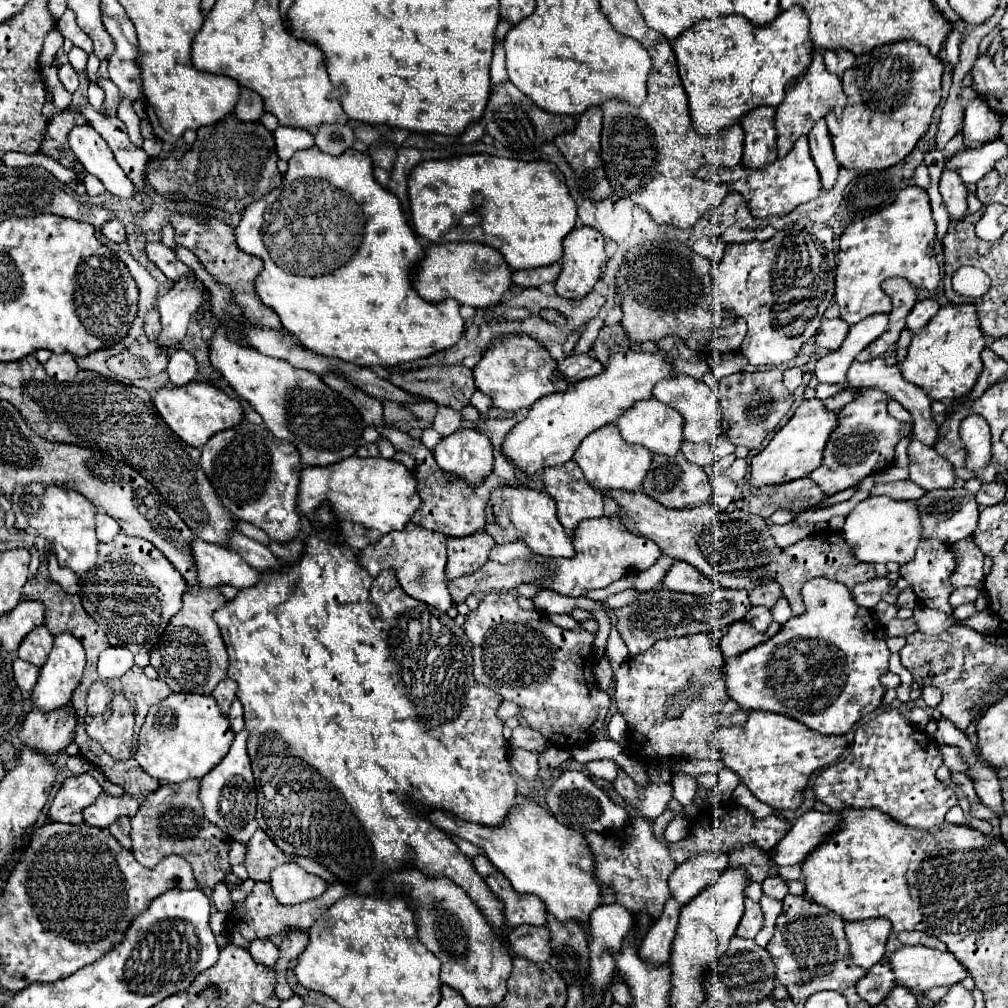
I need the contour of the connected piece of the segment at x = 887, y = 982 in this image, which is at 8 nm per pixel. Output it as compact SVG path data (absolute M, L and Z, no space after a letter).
M882 959L878 965L870 967L868 973L856 983L856 991L864 1001L868 1001L874 1007L882 1001L882 997L886 997L890 993L890 989L894 985L896 985L896 981L890 971L890 965L886 959Z

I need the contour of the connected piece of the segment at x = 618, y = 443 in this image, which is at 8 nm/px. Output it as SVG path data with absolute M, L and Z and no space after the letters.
M604 425L596 433L590 433L580 447L574 453L574 461L582 469L586 481L602 491L602 489L626 489L636 491L642 485L642 479L646 477L652 461L652 453L646 447L640 445L626 445L620 437L620 431L616 425Z

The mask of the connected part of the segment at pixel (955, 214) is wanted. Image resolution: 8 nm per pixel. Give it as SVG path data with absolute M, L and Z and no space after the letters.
M944 169L942 179L940 179L940 193L942 193L942 201L944 207L950 215L950 221L958 221L968 213L966 207L966 185L962 183L962 179L958 177L958 173Z

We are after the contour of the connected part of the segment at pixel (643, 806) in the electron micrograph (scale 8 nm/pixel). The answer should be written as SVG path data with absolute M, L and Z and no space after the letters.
M622 771L618 773L618 777L614 781L614 791L620 795L620 799L626 805L642 811L642 815L650 817L650 819L662 815L668 801L672 799L670 783L660 783L660 785L648 783L644 787L638 787L638 785L634 785L634 779Z

